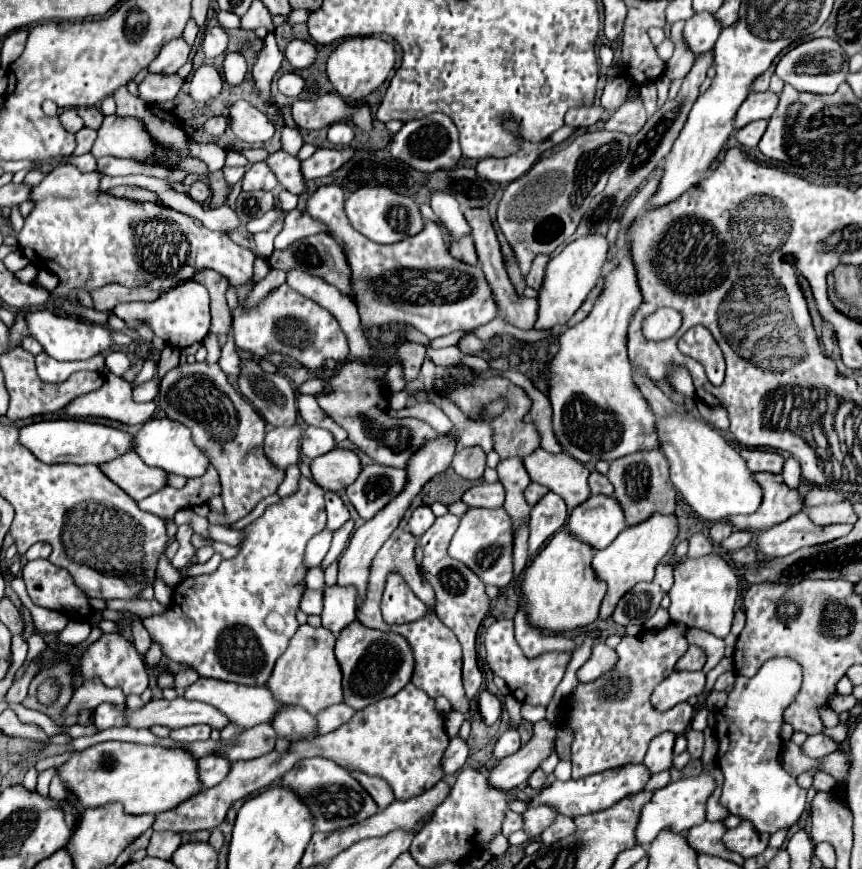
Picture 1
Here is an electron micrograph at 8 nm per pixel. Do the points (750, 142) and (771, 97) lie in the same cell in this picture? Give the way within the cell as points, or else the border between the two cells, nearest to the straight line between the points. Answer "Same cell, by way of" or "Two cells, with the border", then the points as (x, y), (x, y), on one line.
Two cells, with the border (735, 132), (743, 128), (743, 126), (747, 126), (747, 124), (750, 124), (751, 122), (757, 120), (765, 119), (768, 121)

